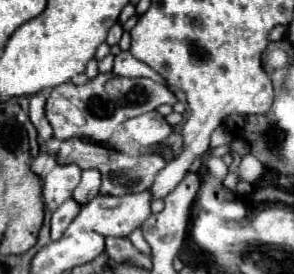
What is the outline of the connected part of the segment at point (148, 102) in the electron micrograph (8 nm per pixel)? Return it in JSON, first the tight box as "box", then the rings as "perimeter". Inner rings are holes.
{"box":[46,73,176,143],"perimeter":[[[98,73],[86,85],[62,83],[58,87],[52,87],[46,101],[46,119],[50,121],[56,139],[88,137],[96,143],[104,143],[112,135],[116,125],[124,123],[126,119],[154,111],[164,103],[174,105],[176,101],[176,95],[168,87],[154,83],[152,79],[128,79],[114,73]]]}

